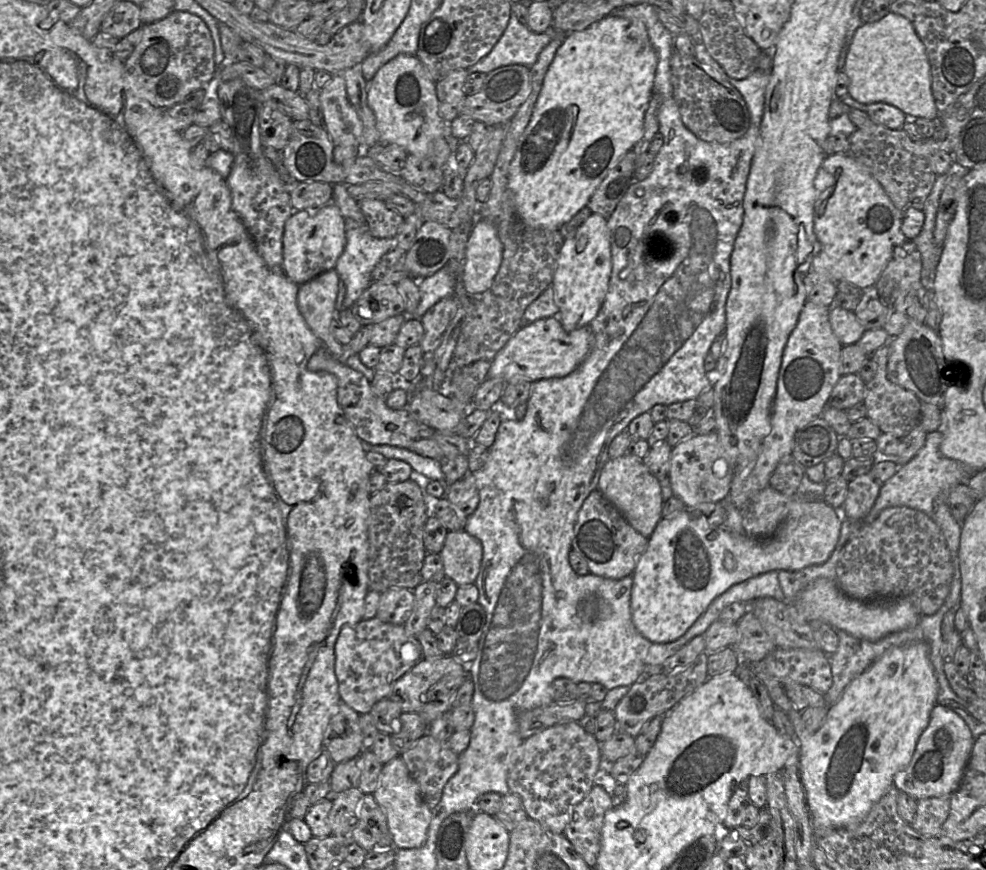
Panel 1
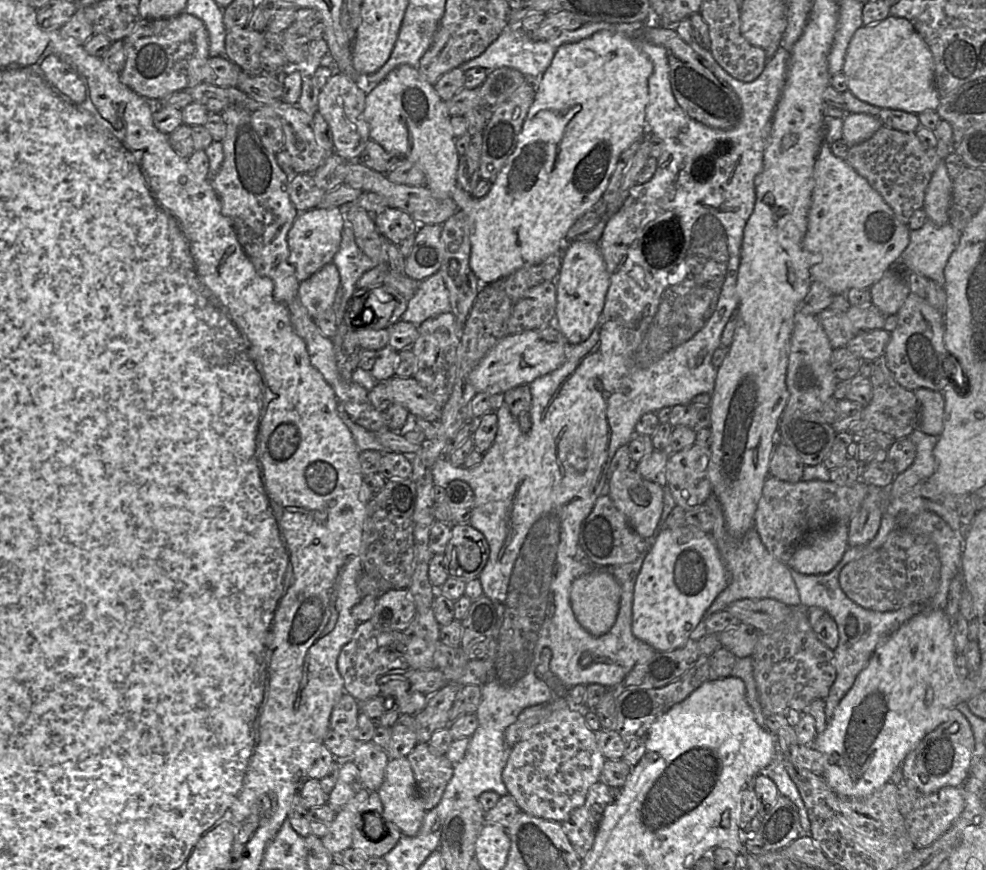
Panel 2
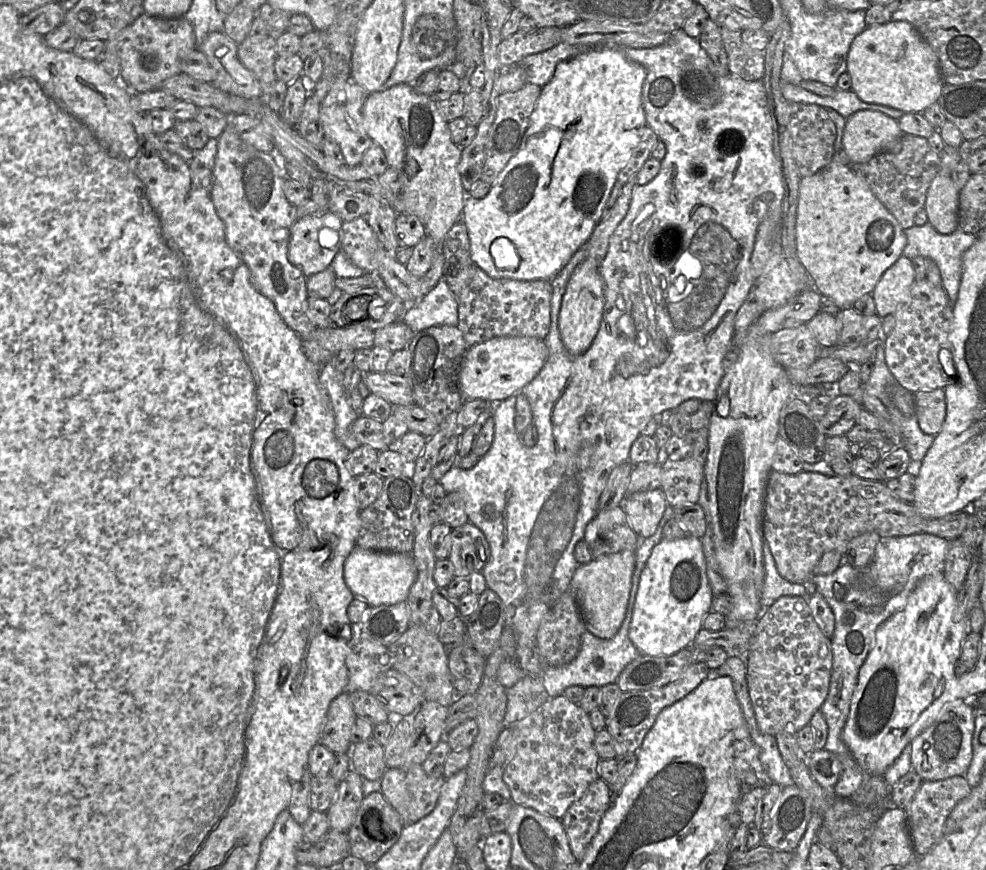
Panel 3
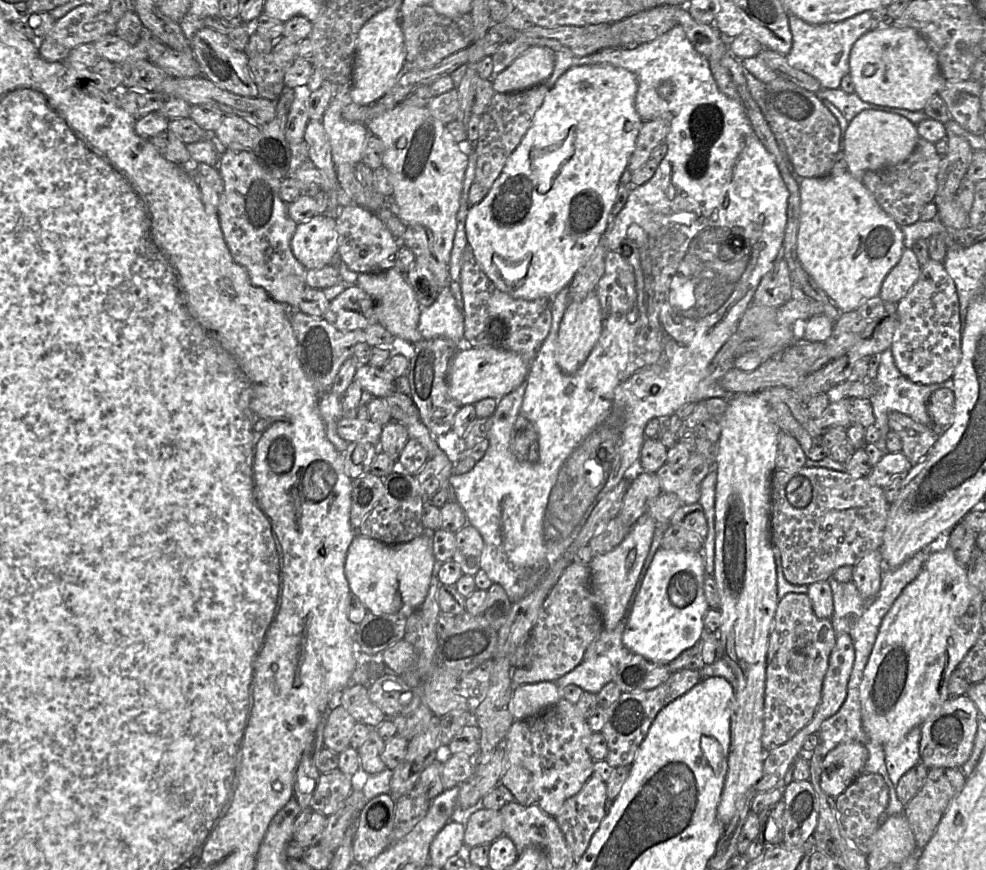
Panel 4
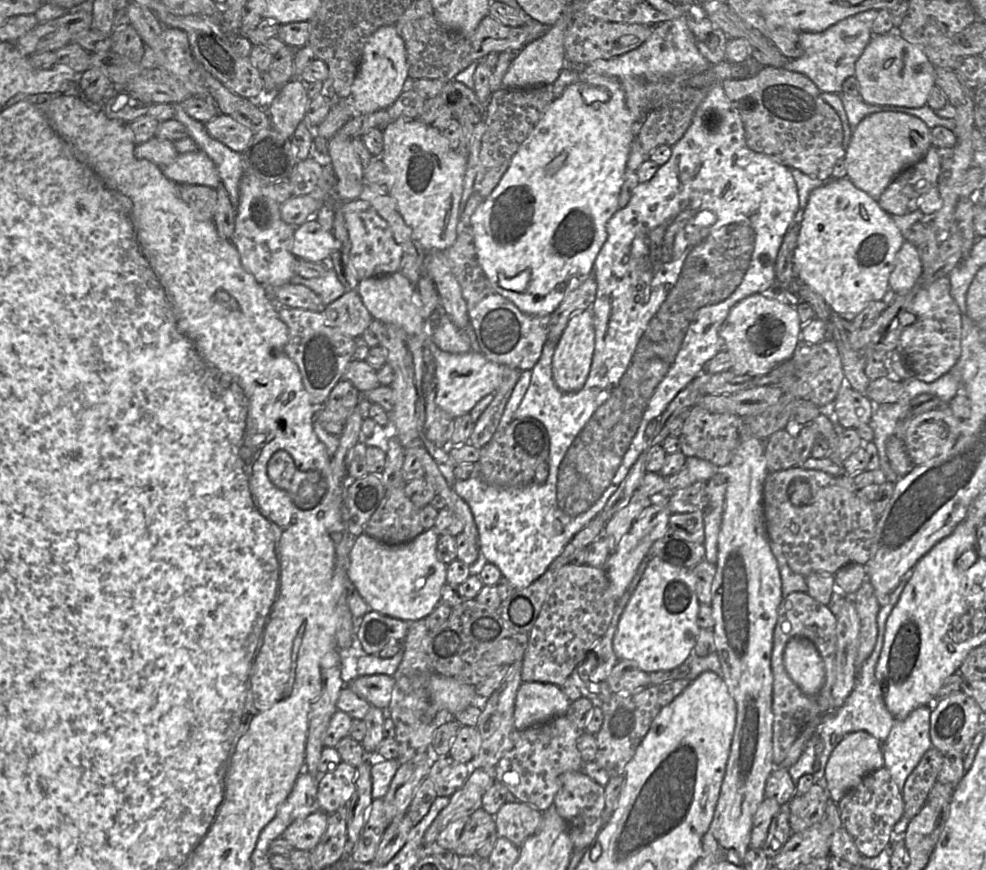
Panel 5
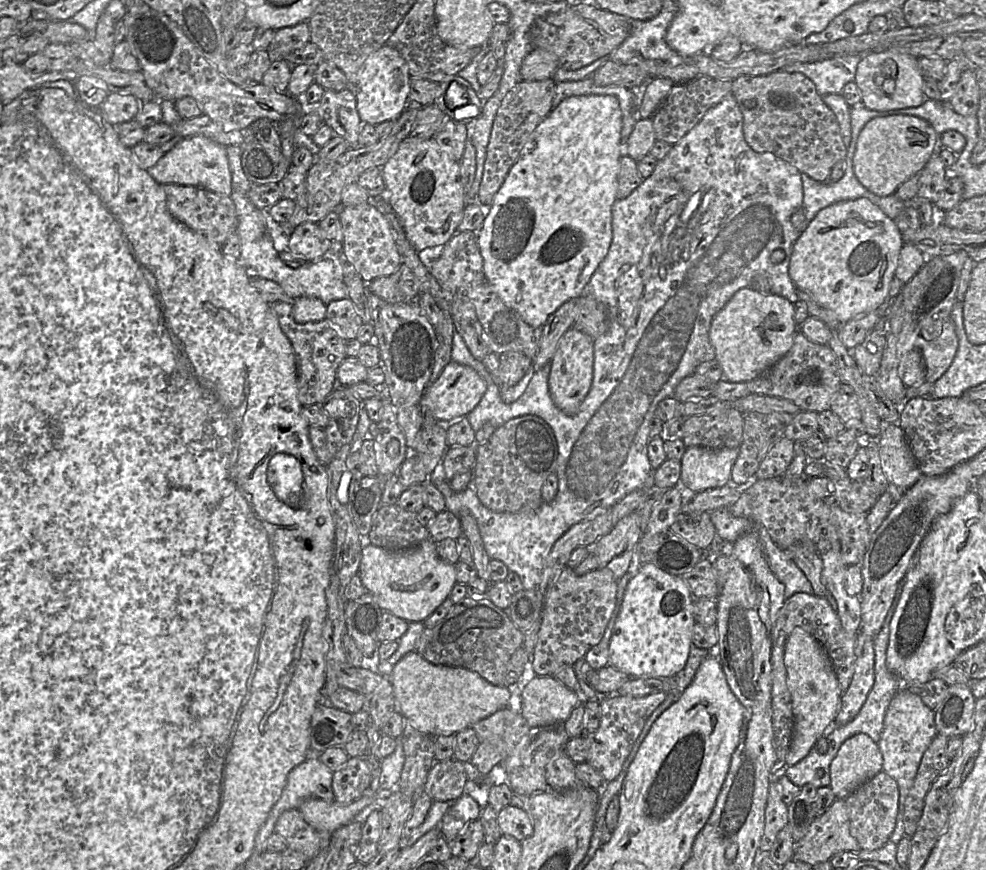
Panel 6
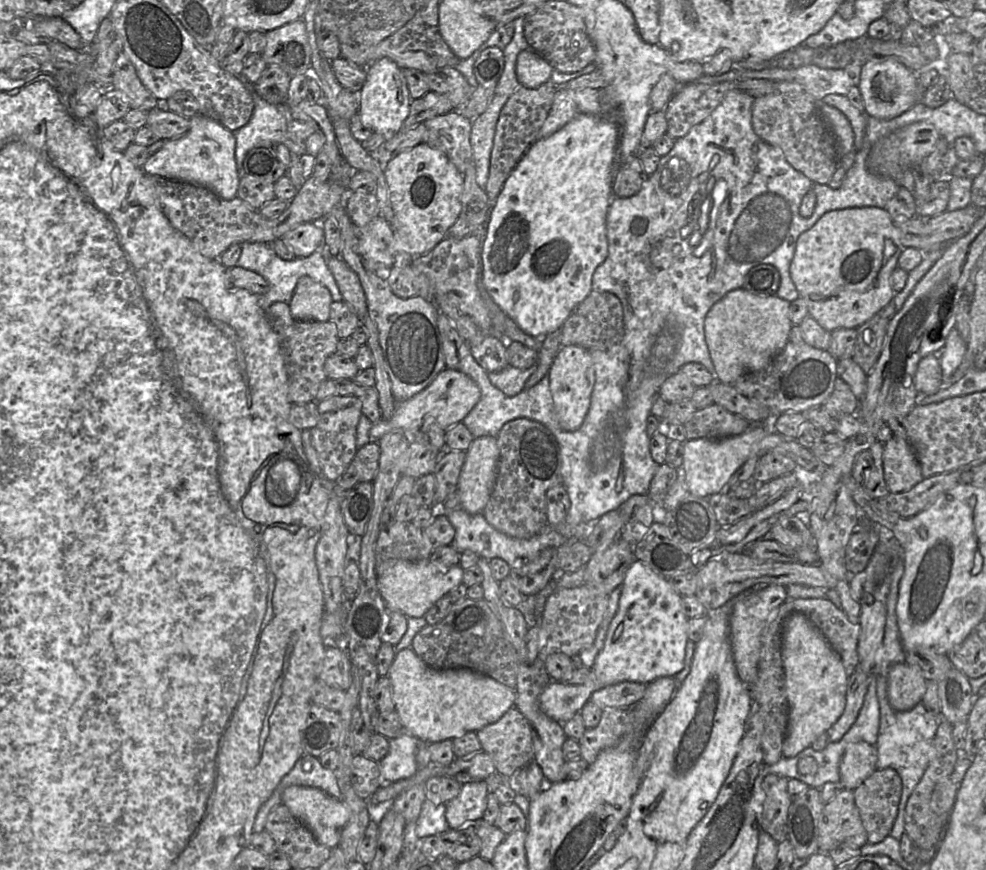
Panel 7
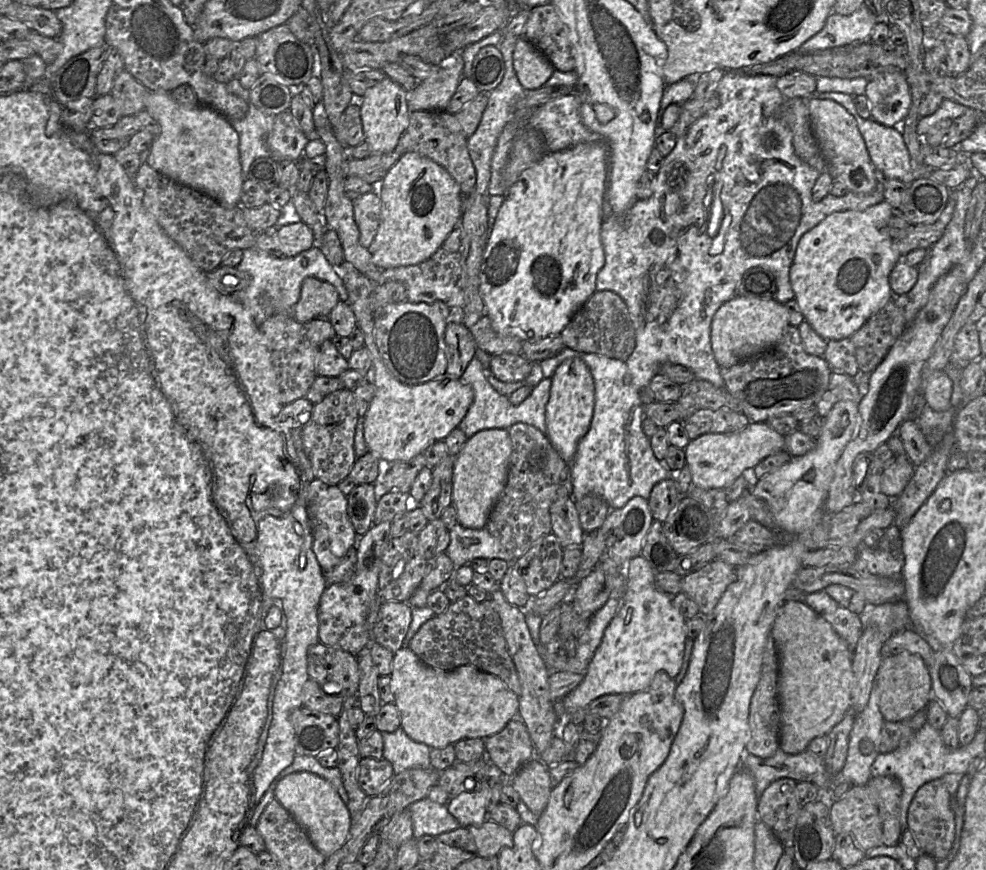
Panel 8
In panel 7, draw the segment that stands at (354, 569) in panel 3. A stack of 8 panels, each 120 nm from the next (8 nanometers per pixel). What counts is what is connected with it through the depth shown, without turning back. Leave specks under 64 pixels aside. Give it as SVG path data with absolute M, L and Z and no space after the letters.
M429 558L419 561L393 559L380 561L375 567L377 587L387 607L406 617L424 617L444 595L462 583L464 569L460 565L444 566Z

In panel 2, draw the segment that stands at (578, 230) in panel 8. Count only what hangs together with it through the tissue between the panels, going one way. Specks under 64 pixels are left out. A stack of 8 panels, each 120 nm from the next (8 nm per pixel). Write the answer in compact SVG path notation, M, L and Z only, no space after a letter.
M600 30L589 38L576 43L563 44L557 49L551 64L542 77L539 78L534 100L524 120L516 148L497 174L489 192L482 198L475 198L457 184L451 195L458 209L463 210L469 219L471 243L469 265L482 284L494 282L524 266L540 263L558 251L559 247L562 252L565 252L569 246L569 241L565 238L569 228L581 215L590 210L602 198L621 153L647 132L648 79L653 69L652 61L631 39L609 30Z

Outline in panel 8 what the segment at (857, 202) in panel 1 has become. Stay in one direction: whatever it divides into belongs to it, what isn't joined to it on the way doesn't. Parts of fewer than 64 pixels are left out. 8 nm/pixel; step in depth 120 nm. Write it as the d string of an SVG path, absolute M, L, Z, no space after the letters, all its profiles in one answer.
M885 200L863 211L834 212L800 237L790 266L790 284L804 320L825 340L850 338L892 299L889 274L902 258L893 250L893 239L886 232L886 223L893 213L894 209Z

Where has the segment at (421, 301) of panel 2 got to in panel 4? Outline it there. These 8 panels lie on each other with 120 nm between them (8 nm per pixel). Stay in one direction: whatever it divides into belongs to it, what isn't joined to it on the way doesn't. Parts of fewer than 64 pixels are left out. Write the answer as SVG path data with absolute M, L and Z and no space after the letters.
M450 288L441 289L433 304L426 308L422 308L418 323L418 329L424 339L445 337L460 345L460 349L463 346L467 346L464 343L463 312L457 306L456 300Z

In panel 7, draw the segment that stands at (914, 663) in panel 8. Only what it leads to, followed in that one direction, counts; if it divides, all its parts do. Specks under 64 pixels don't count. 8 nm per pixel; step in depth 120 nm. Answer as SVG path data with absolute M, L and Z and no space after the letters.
M897 663L887 673L888 700L896 711L908 711L921 703L927 680L918 666Z

